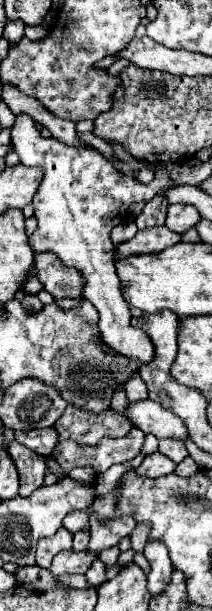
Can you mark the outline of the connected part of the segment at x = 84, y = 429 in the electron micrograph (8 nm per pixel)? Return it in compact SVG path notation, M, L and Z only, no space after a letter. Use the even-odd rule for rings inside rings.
M69 404L53 428L59 434L59 442L73 440L79 446L97 446L101 438L125 436L133 428L133 424L129 424L125 416L113 410L93 414L93 412L85 412L85 408L77 408Z

